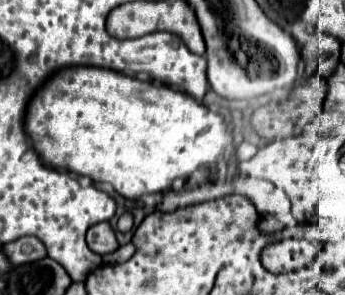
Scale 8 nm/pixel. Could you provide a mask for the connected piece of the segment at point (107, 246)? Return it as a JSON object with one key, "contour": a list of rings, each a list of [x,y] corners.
{"contour":[[[97,223],[97,225],[89,227],[89,231],[87,231],[87,245],[97,255],[111,253],[111,251],[115,251],[119,247],[117,239],[115,239],[115,231],[111,229],[109,223]]]}

